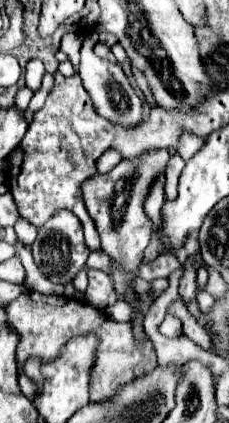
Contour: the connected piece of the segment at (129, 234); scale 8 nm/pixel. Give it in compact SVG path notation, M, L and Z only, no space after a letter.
M151 149L143 151L139 157L133 159L121 159L109 173L105 175L95 175L93 179L85 181L85 205L89 215L95 219L99 237L101 237L101 247L111 259L113 267L113 281L115 281L115 291L117 295L131 305L131 325L135 333L135 341L143 343L145 341L145 331L143 331L143 313L141 313L141 299L131 287L133 279L137 279L139 265L143 263L143 251L151 239L153 223L147 217L143 205L149 195L151 185L165 175L169 161L169 149Z

